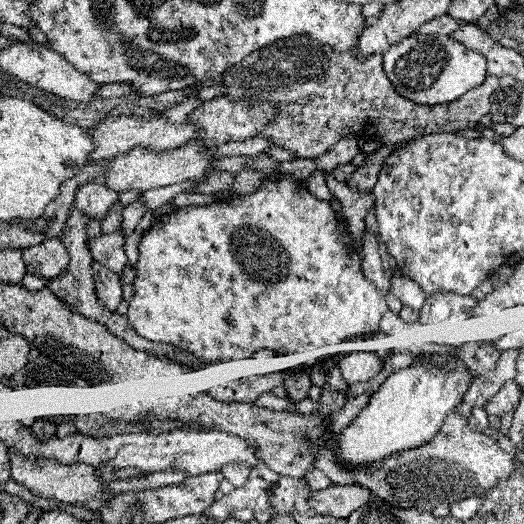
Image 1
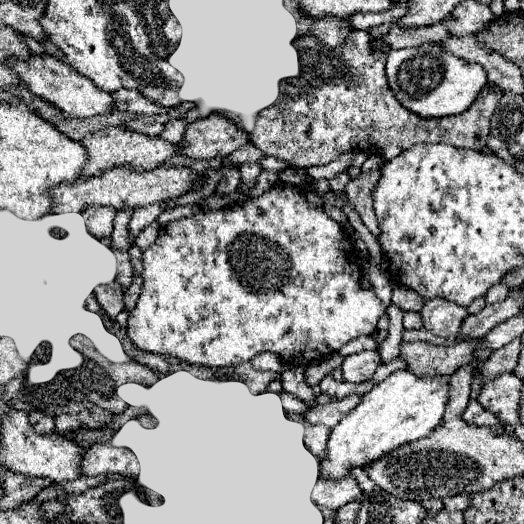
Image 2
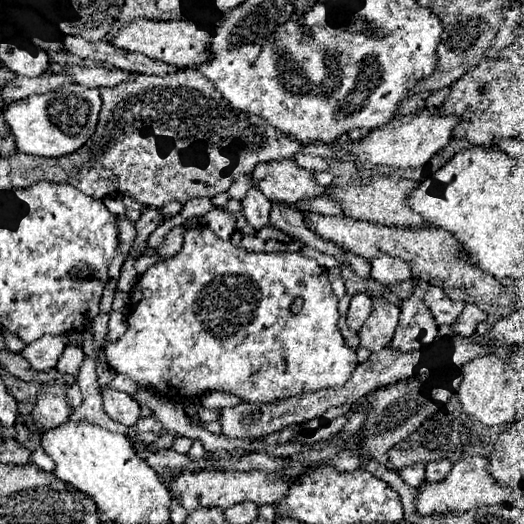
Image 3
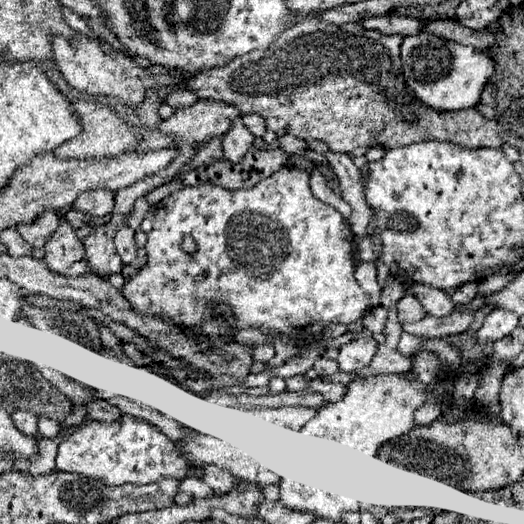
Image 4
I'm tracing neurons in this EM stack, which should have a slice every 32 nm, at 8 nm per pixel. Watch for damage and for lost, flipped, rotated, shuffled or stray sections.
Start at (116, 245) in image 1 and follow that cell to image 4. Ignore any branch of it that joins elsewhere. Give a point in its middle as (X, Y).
(123, 241)

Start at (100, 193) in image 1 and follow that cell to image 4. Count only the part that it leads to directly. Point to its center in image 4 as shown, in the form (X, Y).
(98, 204)

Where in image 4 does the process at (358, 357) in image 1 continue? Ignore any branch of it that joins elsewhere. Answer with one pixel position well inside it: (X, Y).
(356, 354)

